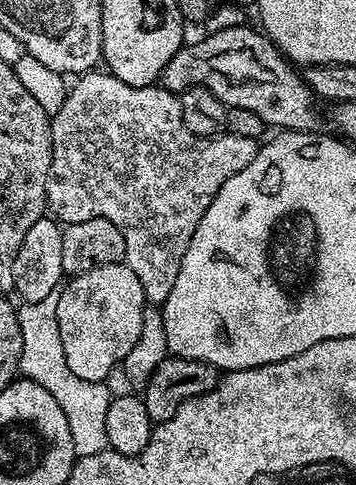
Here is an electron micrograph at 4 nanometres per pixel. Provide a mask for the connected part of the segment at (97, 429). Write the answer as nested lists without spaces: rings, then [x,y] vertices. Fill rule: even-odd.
[[[57,295],[43,297],[43,301],[34,303],[22,302],[17,316],[21,322],[23,333],[23,353],[21,354],[20,374],[24,378],[35,381],[55,397],[59,409],[67,416],[67,425],[71,428],[71,445],[75,445],[78,457],[99,453],[109,447],[107,441],[107,405],[111,391],[105,383],[83,381],[83,377],[75,377],[67,366],[67,357],[63,353],[63,341],[59,341],[59,321]]]

